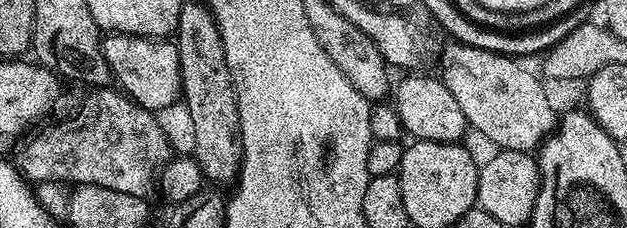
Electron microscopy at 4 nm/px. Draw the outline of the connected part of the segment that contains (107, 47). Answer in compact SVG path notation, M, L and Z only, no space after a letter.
M108 33L102 43L111 77L128 98L152 112L167 110L175 101L180 101L183 85L178 66L178 48L174 41Z

